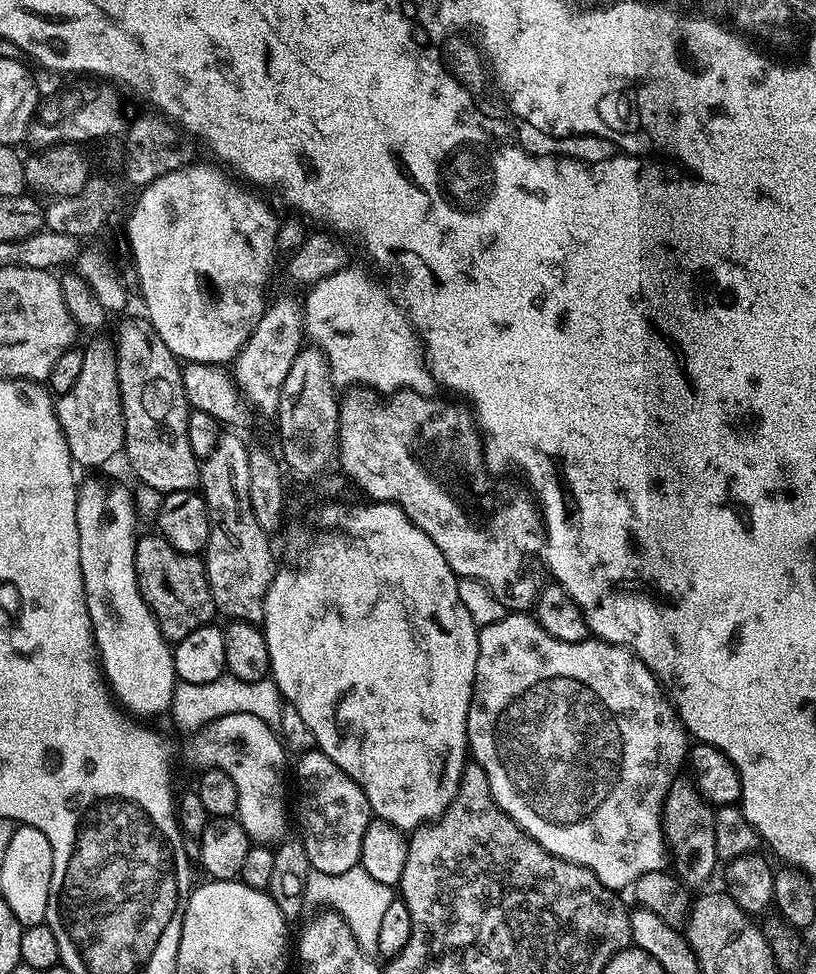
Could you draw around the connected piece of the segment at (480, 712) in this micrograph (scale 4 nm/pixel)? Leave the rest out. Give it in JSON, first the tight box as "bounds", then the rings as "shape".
{"bounds":[468,614,690,890],"shape":[[[505,614],[498,622],[483,625],[479,634],[476,677],[472,683],[472,701],[468,707],[468,746],[475,763],[486,770],[494,802],[498,802],[502,811],[547,852],[578,866],[586,866],[598,878],[598,882],[602,882],[602,886],[613,890],[631,889],[636,880],[642,878],[642,874],[665,871],[670,864],[670,853],[662,823],[664,799],[678,779],[676,771],[683,764],[685,767],[690,752],[690,737],[655,674],[631,648],[625,648],[623,644],[611,644],[609,640],[599,638],[562,642],[551,636],[532,614]]]}

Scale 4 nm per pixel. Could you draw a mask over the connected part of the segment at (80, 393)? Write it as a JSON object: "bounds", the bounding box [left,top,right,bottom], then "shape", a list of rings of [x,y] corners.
{"bounds":[55,338,124,468],"shape":[[[92,338],[83,349],[82,371],[74,387],[55,401],[56,417],[64,431],[73,465],[100,468],[124,450],[124,415],[116,384],[116,349],[113,341]]]}

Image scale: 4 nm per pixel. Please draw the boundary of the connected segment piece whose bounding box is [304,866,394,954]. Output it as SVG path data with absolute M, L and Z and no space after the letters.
M357 866L342 874L309 871L304 899L309 905L324 904L320 906L337 912L350 926L361 950L372 954L376 952L378 946L378 929L382 923L382 913L386 911L386 906L390 906L394 892L389 885L370 878L370 874L366 874L364 868Z

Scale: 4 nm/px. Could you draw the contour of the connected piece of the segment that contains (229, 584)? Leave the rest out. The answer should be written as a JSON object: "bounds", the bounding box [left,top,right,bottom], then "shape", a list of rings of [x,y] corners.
{"bounds":[198,434,278,625],"shape":[[[222,434],[218,438],[218,446],[214,454],[203,457],[200,465],[200,483],[198,491],[204,497],[208,507],[210,534],[208,547],[202,553],[204,568],[208,571],[208,585],[212,591],[212,600],[216,603],[217,613],[228,616],[229,621],[244,621],[259,625],[264,618],[264,599],[268,587],[278,567],[277,561],[272,561],[272,548],[268,545],[269,533],[258,526],[258,518],[254,518],[254,510],[250,506],[250,466],[248,465],[249,445],[244,444],[243,435]]]}

